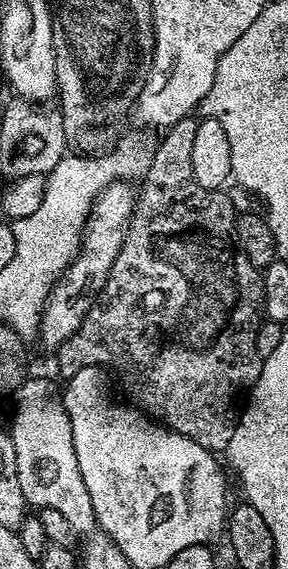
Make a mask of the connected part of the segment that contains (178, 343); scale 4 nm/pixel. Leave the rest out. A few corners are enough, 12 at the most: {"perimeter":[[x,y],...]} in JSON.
{"perimeter":[[164,130],[65,379],[117,376],[221,455],[259,379],[262,270]]}

